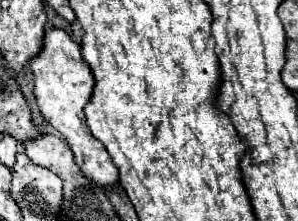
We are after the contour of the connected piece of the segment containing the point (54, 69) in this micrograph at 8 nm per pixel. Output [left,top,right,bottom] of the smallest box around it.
[30,28,118,192]

